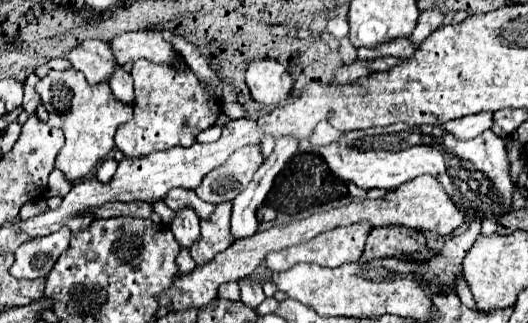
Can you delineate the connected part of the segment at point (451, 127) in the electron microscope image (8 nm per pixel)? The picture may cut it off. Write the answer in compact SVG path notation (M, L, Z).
M476 113L476 115L466 115L460 119L454 119L446 123L446 131L454 133L458 139L468 139L476 137L482 131L492 127L492 113Z

